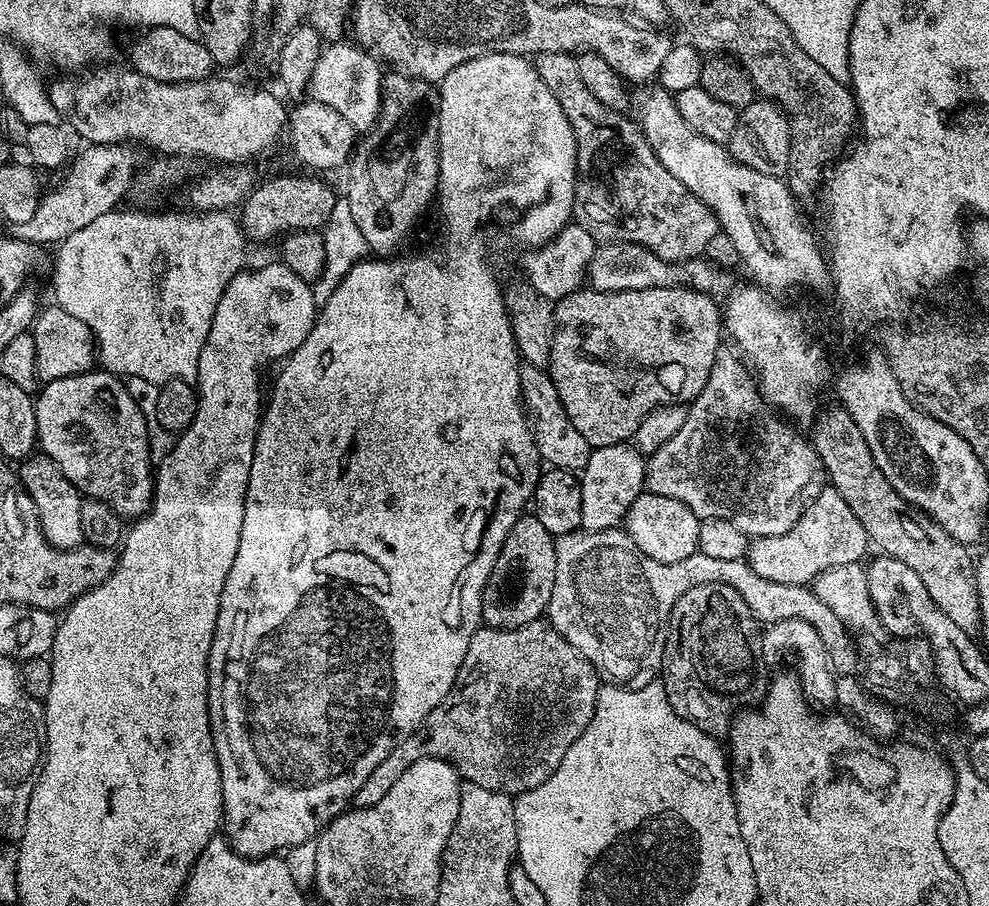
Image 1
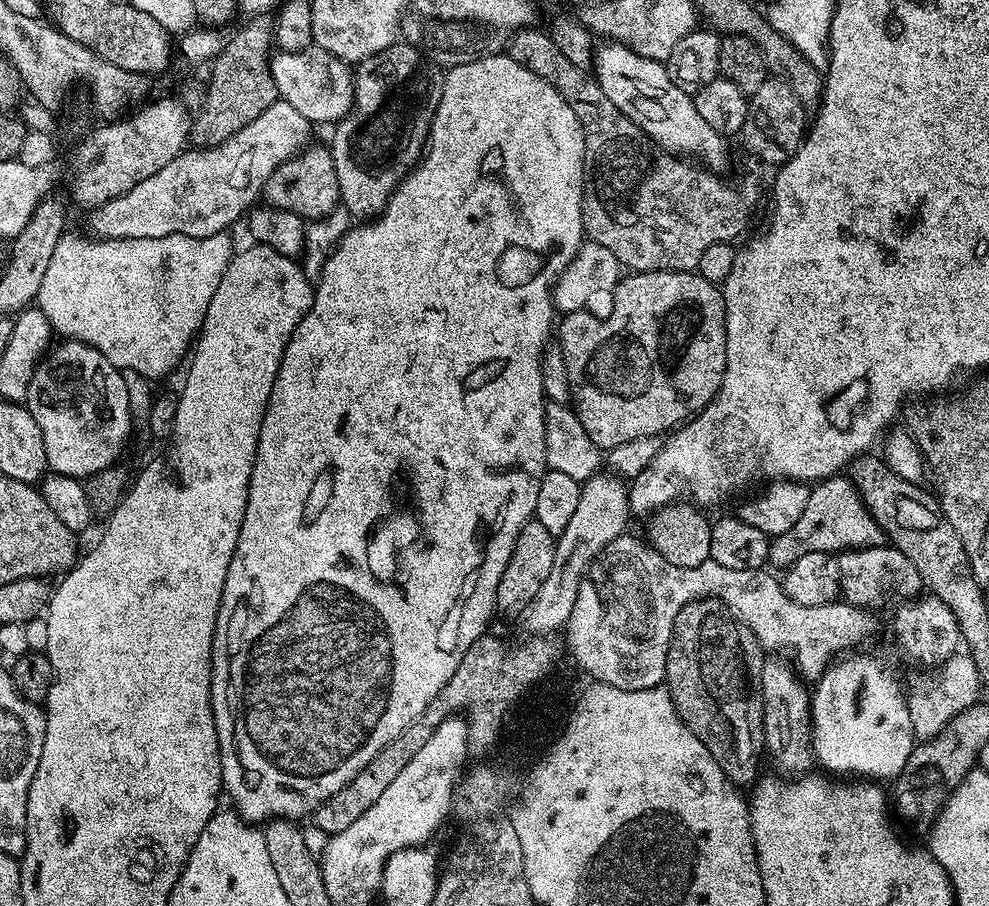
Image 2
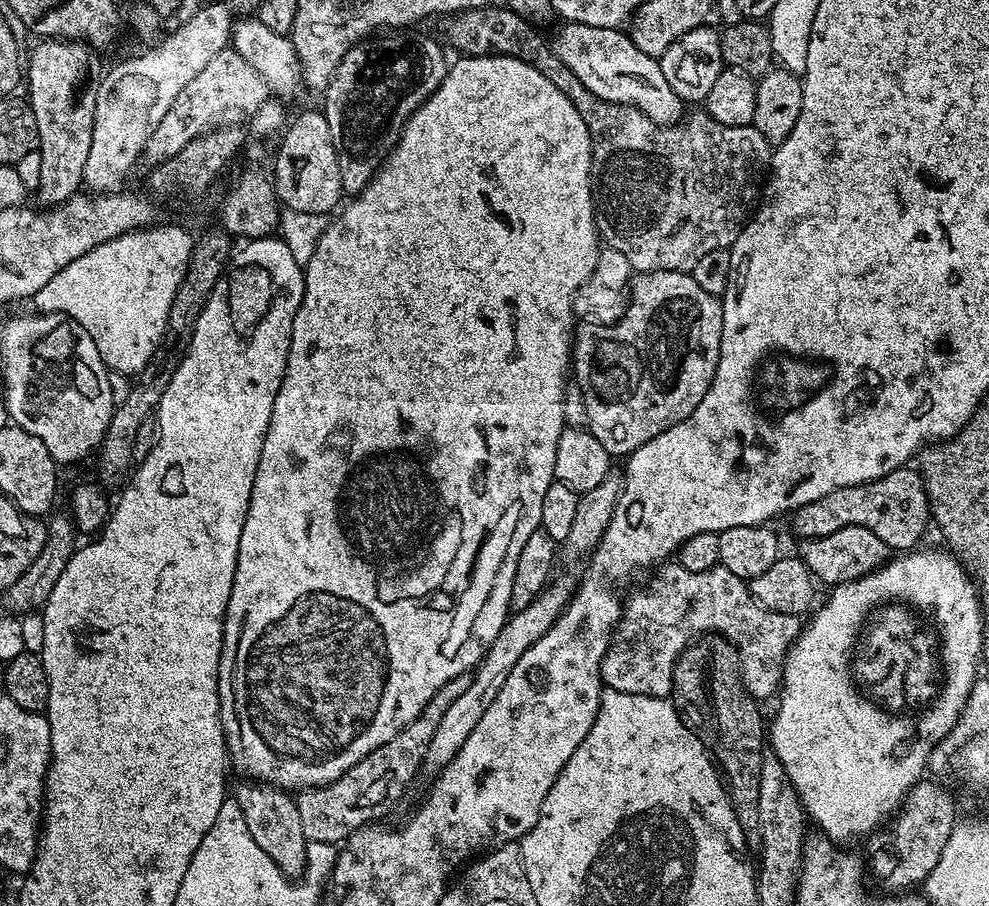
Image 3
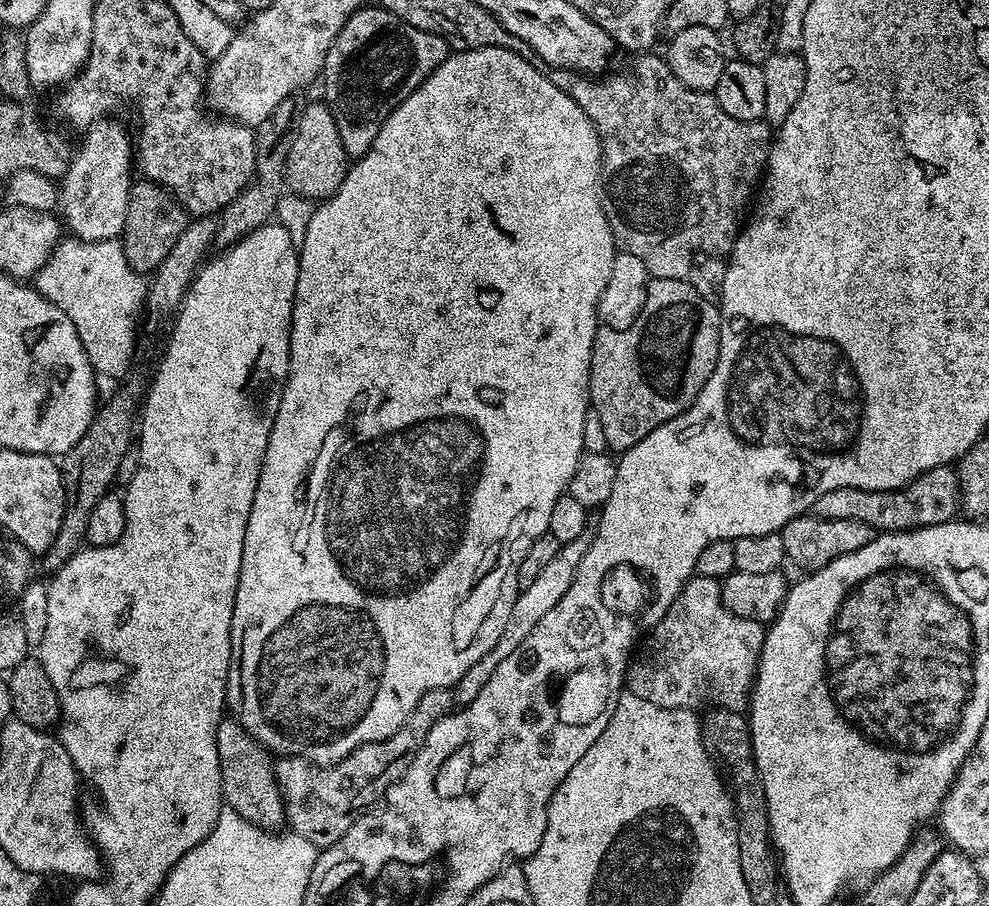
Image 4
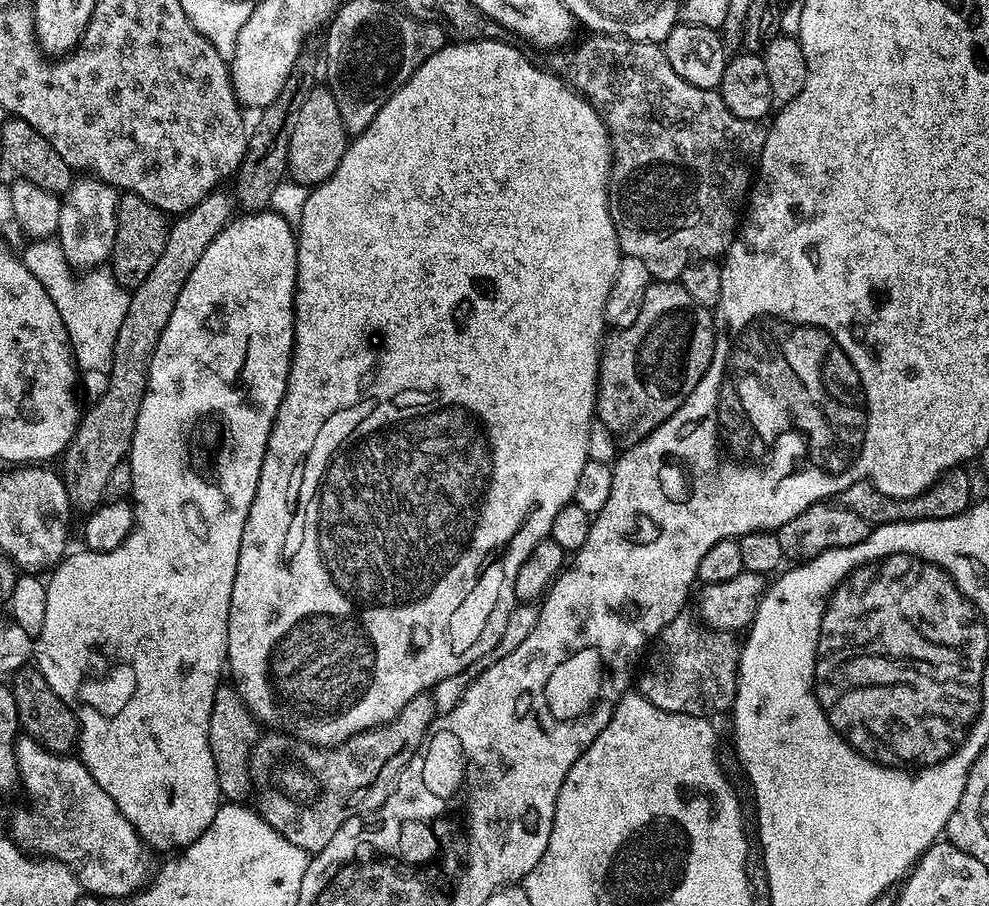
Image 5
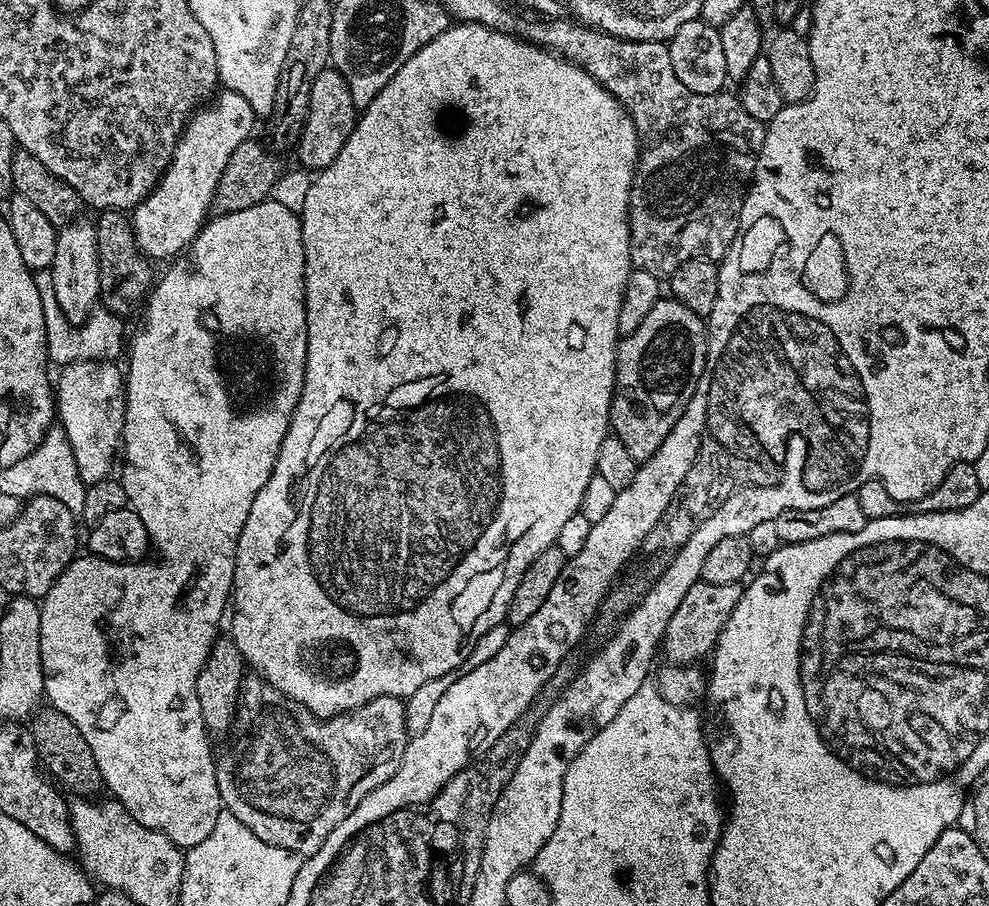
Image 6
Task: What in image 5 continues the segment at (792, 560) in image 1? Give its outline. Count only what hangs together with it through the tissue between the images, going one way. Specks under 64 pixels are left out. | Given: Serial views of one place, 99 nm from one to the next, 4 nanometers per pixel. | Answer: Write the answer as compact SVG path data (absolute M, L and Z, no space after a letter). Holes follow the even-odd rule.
M963 467L949 468L935 484L922 494L910 498L894 498L890 494L882 494L878 486L871 479L854 482L854 486L847 488L842 494L843 507L854 510L854 514L866 518L870 526L881 524L897 524L907 520L937 520L950 518L962 514L973 503L972 480L964 473Z

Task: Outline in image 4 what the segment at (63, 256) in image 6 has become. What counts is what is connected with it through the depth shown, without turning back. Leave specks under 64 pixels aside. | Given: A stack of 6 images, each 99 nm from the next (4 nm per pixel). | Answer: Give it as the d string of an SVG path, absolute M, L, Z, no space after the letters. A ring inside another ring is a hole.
M101 118L87 128L83 133L84 141L80 144L80 153L73 160L71 157L58 184L58 208L59 211L64 211L63 223L67 231L69 228L72 231L69 233L81 242L114 240L124 230L128 199L134 183L134 140L130 132L128 136L127 130L118 121L112 119Z

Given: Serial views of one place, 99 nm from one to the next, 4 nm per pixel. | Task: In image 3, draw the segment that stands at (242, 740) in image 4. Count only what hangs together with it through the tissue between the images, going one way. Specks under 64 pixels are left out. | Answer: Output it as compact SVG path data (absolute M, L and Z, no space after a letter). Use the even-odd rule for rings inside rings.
M244 782L234 793L238 807L244 811L246 826L250 826L250 838L259 840L265 845L272 861L282 870L282 874L289 878L300 878L308 868L308 848L310 841L302 830L302 814L298 810L296 800L285 789L273 788L271 784L263 782Z

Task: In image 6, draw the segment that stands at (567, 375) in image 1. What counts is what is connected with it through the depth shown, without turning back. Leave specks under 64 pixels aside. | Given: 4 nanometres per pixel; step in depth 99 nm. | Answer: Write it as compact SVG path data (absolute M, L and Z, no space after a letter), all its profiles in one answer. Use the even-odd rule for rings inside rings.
M661 298L642 318L642 326L617 343L616 381L608 422L637 462L649 460L666 442L666 434L674 430L698 386L698 378L702 378L707 349L705 321L674 298Z

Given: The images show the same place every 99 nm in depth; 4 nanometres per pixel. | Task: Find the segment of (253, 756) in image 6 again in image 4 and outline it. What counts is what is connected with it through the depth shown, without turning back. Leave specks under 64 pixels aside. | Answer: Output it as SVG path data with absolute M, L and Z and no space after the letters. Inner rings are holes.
M431 688L414 706L410 718L390 738L358 746L337 764L319 765L298 756L277 759L274 764L276 781L284 796L284 818L295 835L306 838L317 850L329 848L359 816L375 809L385 799L392 785L414 762L418 750L426 742L426 734L434 730L439 720L454 708L454 696L449 689Z

